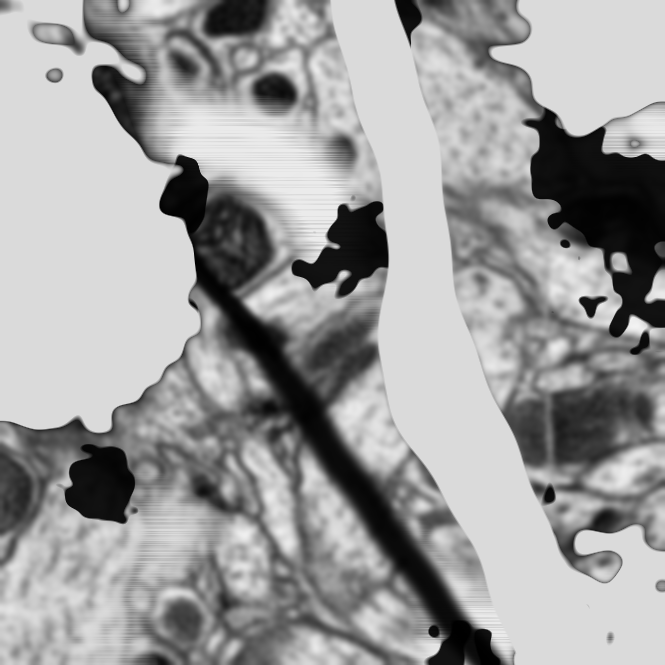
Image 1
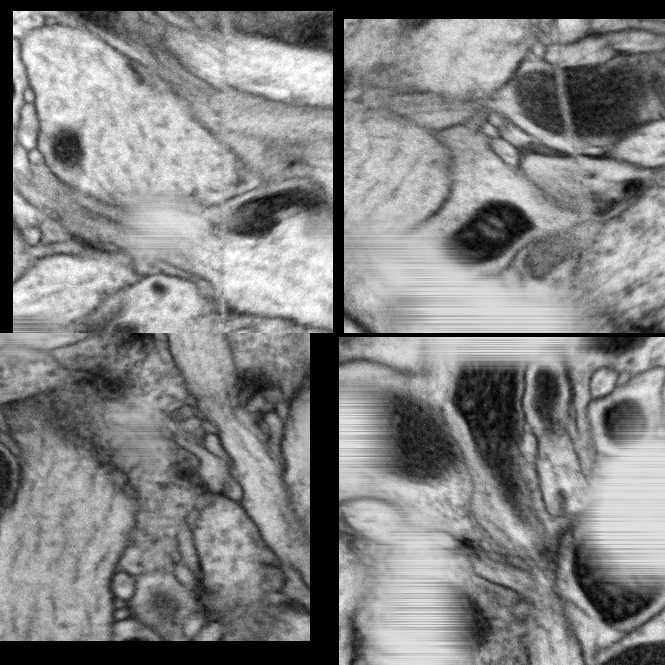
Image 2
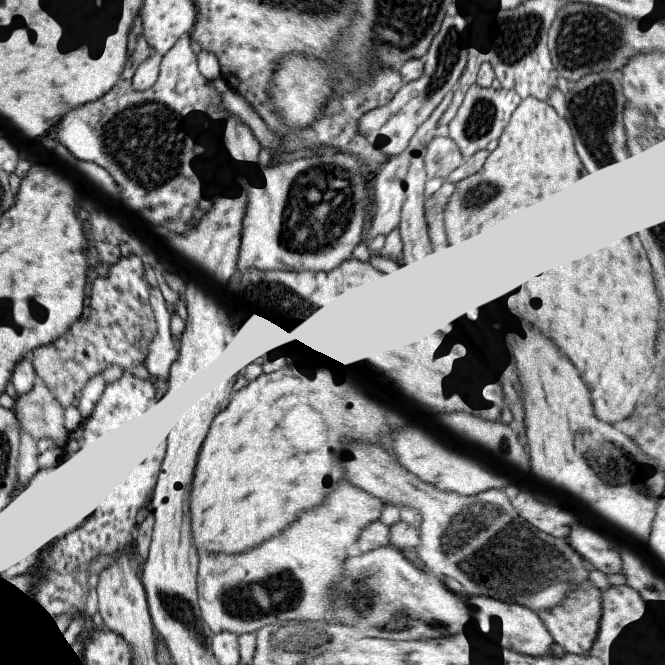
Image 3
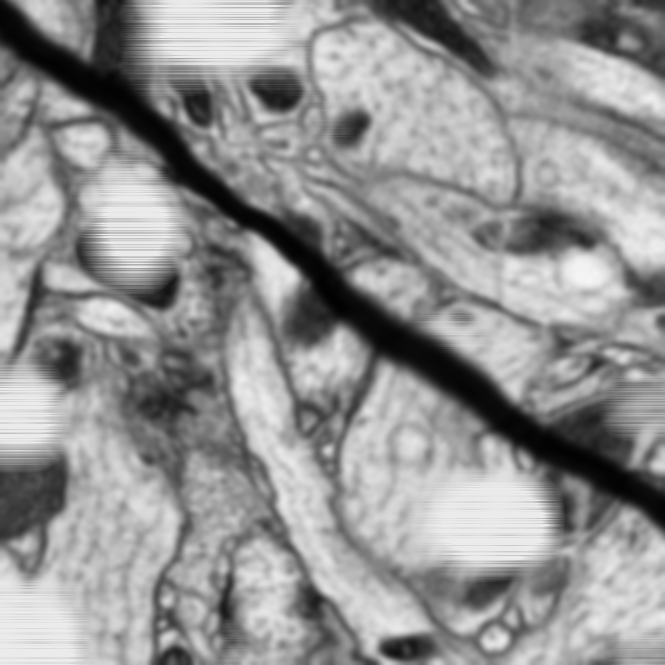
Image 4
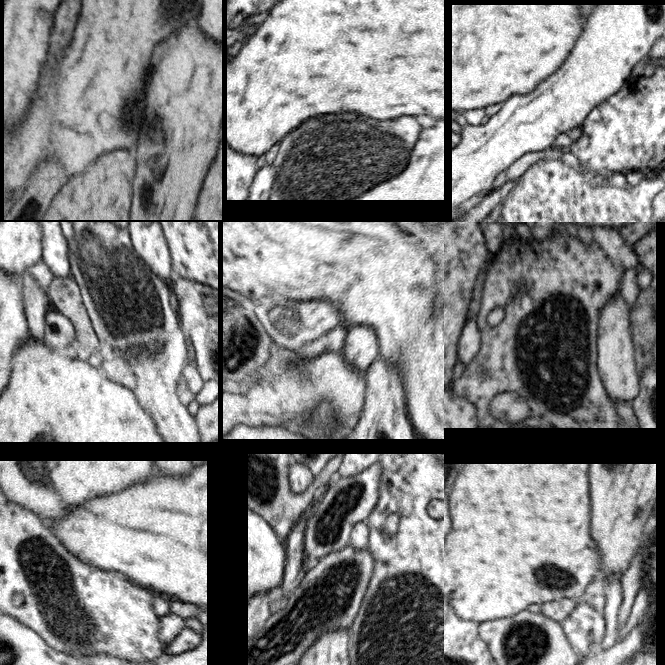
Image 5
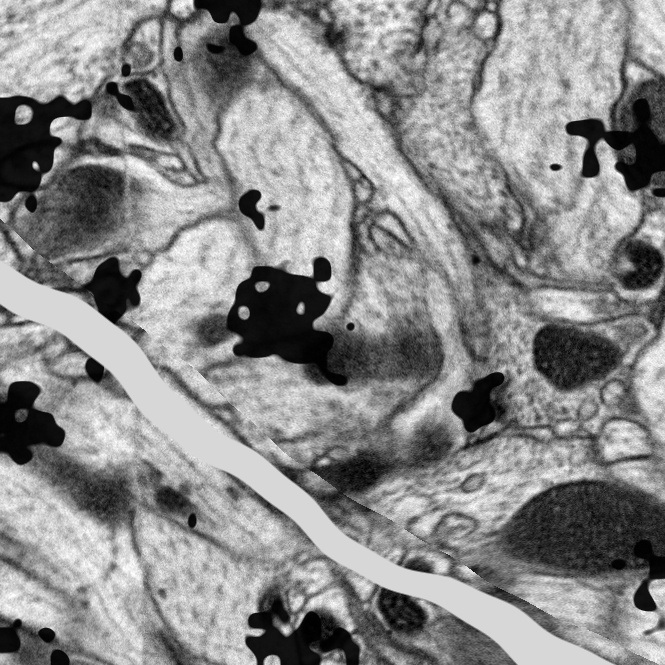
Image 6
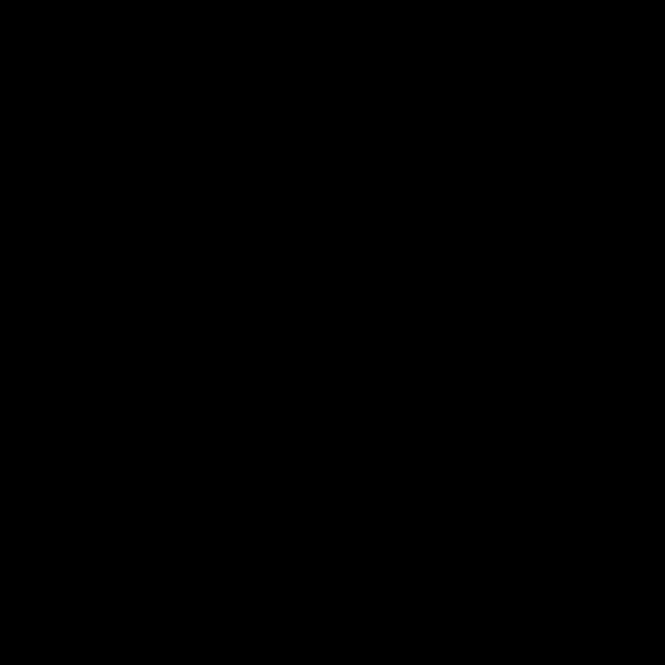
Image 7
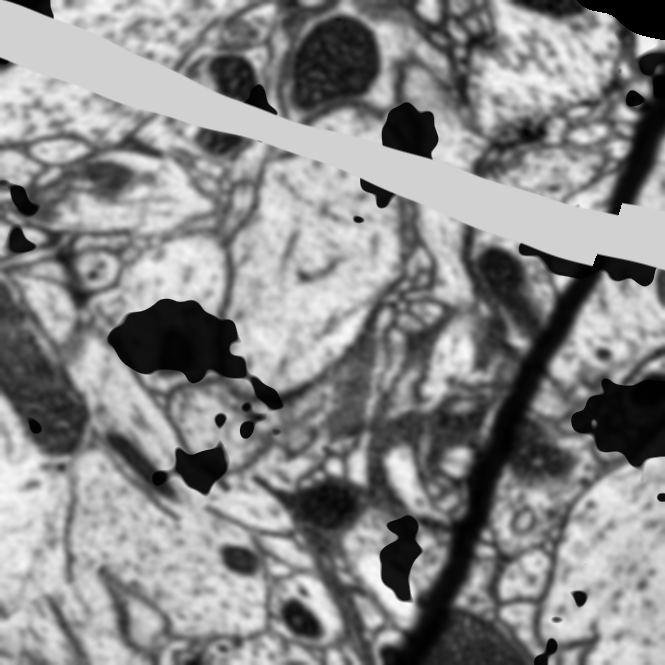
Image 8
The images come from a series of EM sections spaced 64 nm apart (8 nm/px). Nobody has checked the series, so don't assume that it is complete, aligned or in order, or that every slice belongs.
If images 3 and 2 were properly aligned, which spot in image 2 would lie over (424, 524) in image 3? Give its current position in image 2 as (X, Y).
(514, 121)

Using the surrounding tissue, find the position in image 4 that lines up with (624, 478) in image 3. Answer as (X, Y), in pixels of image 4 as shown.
(563, 241)

